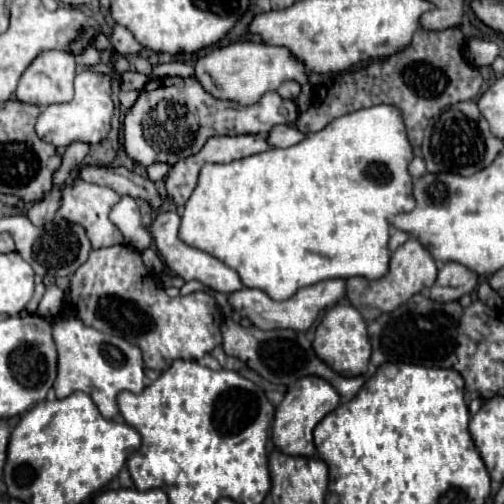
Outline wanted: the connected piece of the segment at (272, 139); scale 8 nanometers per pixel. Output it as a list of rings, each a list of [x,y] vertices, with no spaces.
[[[275,125],[269,133],[269,147],[291,147],[299,143],[305,135],[297,127],[287,127],[287,125]]]

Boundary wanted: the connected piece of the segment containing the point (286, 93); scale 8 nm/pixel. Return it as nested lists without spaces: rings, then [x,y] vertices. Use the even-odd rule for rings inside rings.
[[[285,81],[285,83],[277,89],[277,93],[279,93],[281,97],[285,97],[285,99],[297,99],[297,95],[301,93],[301,85],[299,85],[297,81]]]

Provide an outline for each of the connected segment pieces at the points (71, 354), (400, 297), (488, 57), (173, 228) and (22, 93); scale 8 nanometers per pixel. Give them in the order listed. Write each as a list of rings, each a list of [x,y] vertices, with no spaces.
[[[69,317],[61,319],[59,323],[53,323],[53,341],[57,345],[59,353],[59,365],[57,365],[57,379],[55,379],[55,395],[57,399],[67,397],[69,393],[83,391],[89,393],[101,409],[101,415],[105,419],[113,419],[119,409],[117,409],[117,393],[119,391],[131,391],[131,393],[141,393],[143,391],[143,359],[141,351],[137,345],[131,345],[129,341],[101,333],[93,327],[87,327],[79,317]]]
[[[407,239],[389,261],[389,273],[377,281],[369,281],[363,277],[353,277],[345,281],[347,287],[347,299],[349,303],[369,321],[377,319],[381,313],[391,313],[405,301],[409,301],[415,293],[419,293],[425,287],[431,287],[437,279],[437,265],[433,257],[427,253],[427,249],[417,239]]]
[[[469,39],[467,41],[467,57],[477,65],[491,65],[493,59],[499,55],[499,47],[487,39]]]
[[[161,211],[157,213],[157,217],[151,221],[151,225],[145,227],[151,235],[151,239],[155,241],[155,247],[159,251],[159,255],[163,257],[165,265],[175,271],[183,281],[191,281],[191,279],[197,279],[201,281],[203,285],[215,289],[215,291],[221,291],[221,293],[233,293],[237,289],[241,289],[241,279],[237,275],[237,271],[233,271],[231,267],[223,265],[219,259],[215,259],[213,255],[205,253],[205,251],[199,251],[195,247],[189,247],[185,245],[179,237],[177,237],[177,231],[179,231],[179,215],[175,211]]]
[[[67,51],[39,53],[29,69],[21,75],[17,85],[17,99],[37,107],[47,107],[51,103],[67,103],[73,99],[73,79],[77,63]]]

